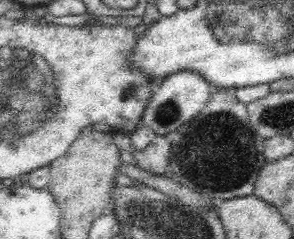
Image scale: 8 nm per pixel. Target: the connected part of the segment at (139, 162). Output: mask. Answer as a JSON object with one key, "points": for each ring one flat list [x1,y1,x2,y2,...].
{"points":[[157,136,142,152,134,154,134,164,153,175,163,175,169,168,171,148,169,136]]}

